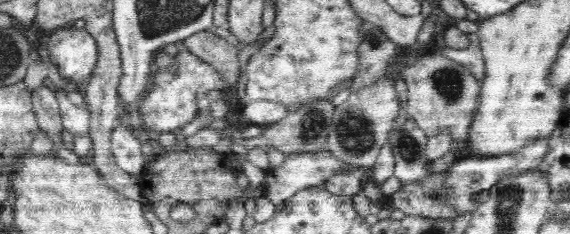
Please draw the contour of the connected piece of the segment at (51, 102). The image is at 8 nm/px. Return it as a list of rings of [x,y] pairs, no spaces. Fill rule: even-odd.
[[[41,84],[40,87],[31,91],[31,100],[40,130],[46,132],[52,140],[62,137],[64,128],[62,115],[59,111],[57,92]]]

